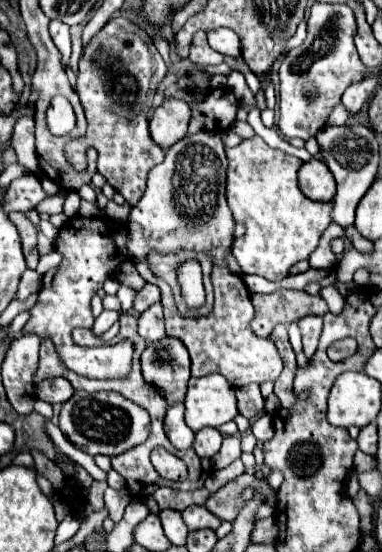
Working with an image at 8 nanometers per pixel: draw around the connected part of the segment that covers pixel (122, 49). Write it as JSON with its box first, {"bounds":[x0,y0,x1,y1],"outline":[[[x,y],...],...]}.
{"bounds":[77,19,167,205],"outline":[[[111,19],[97,33],[79,59],[77,95],[87,117],[85,141],[97,149],[97,171],[117,189],[129,205],[137,205],[147,187],[147,173],[163,161],[165,151],[149,135],[147,111],[151,109],[155,89],[167,75],[151,37],[131,19]]]}

